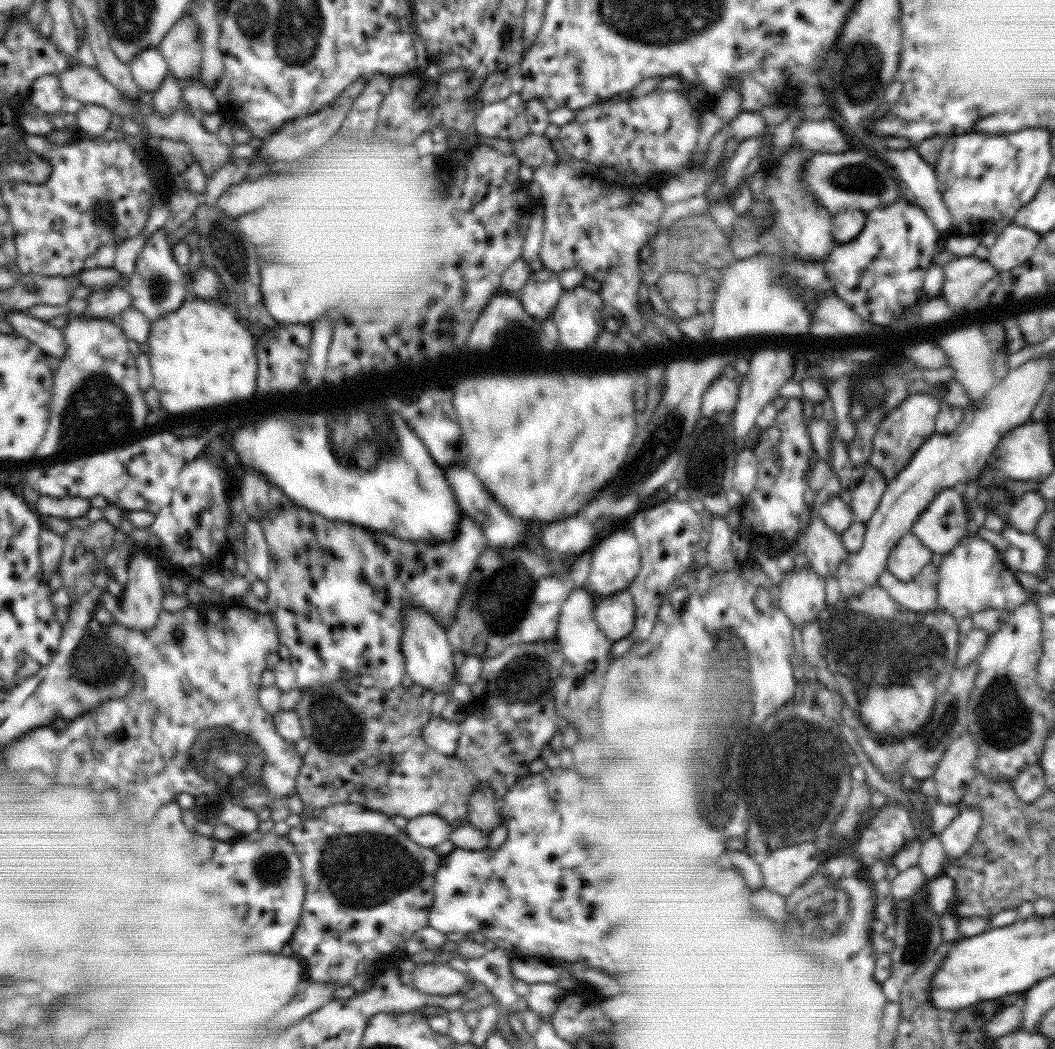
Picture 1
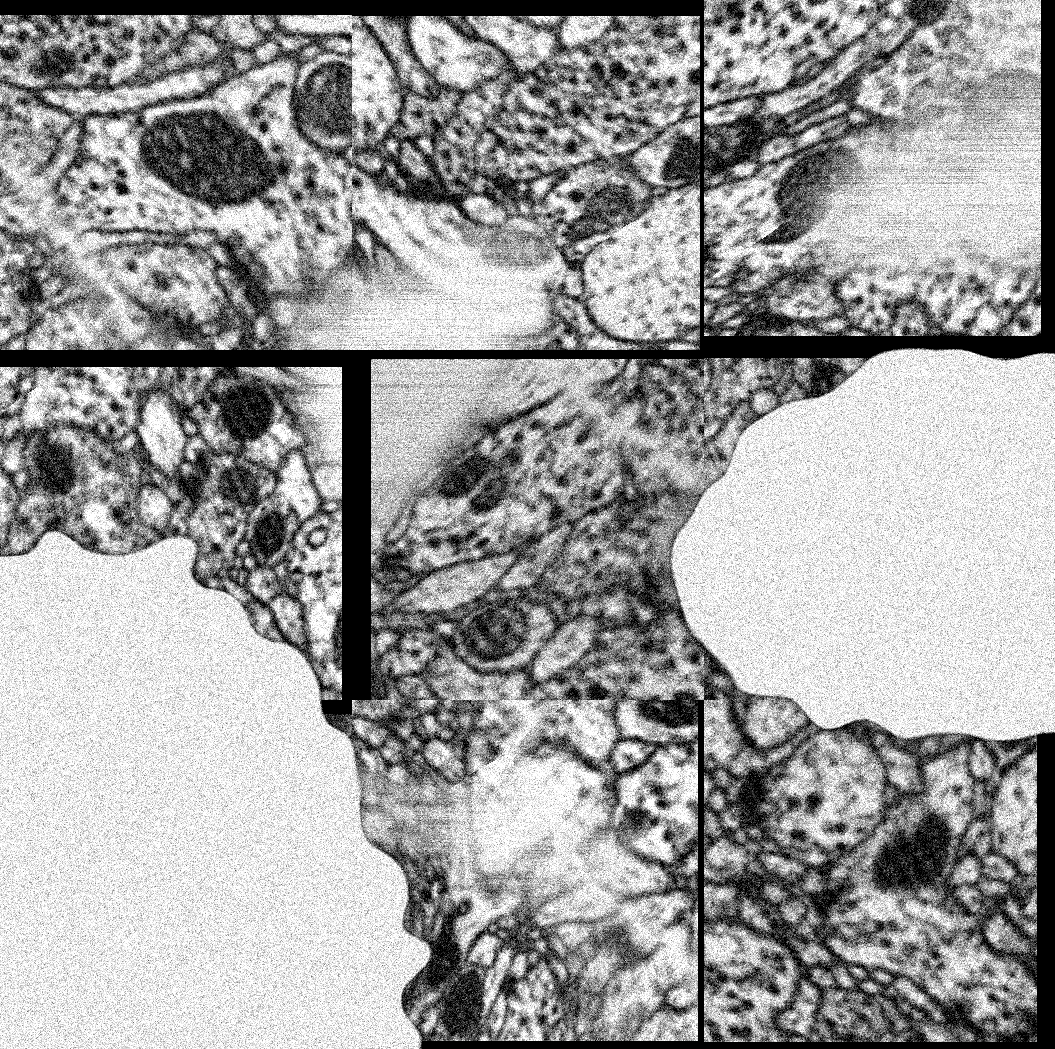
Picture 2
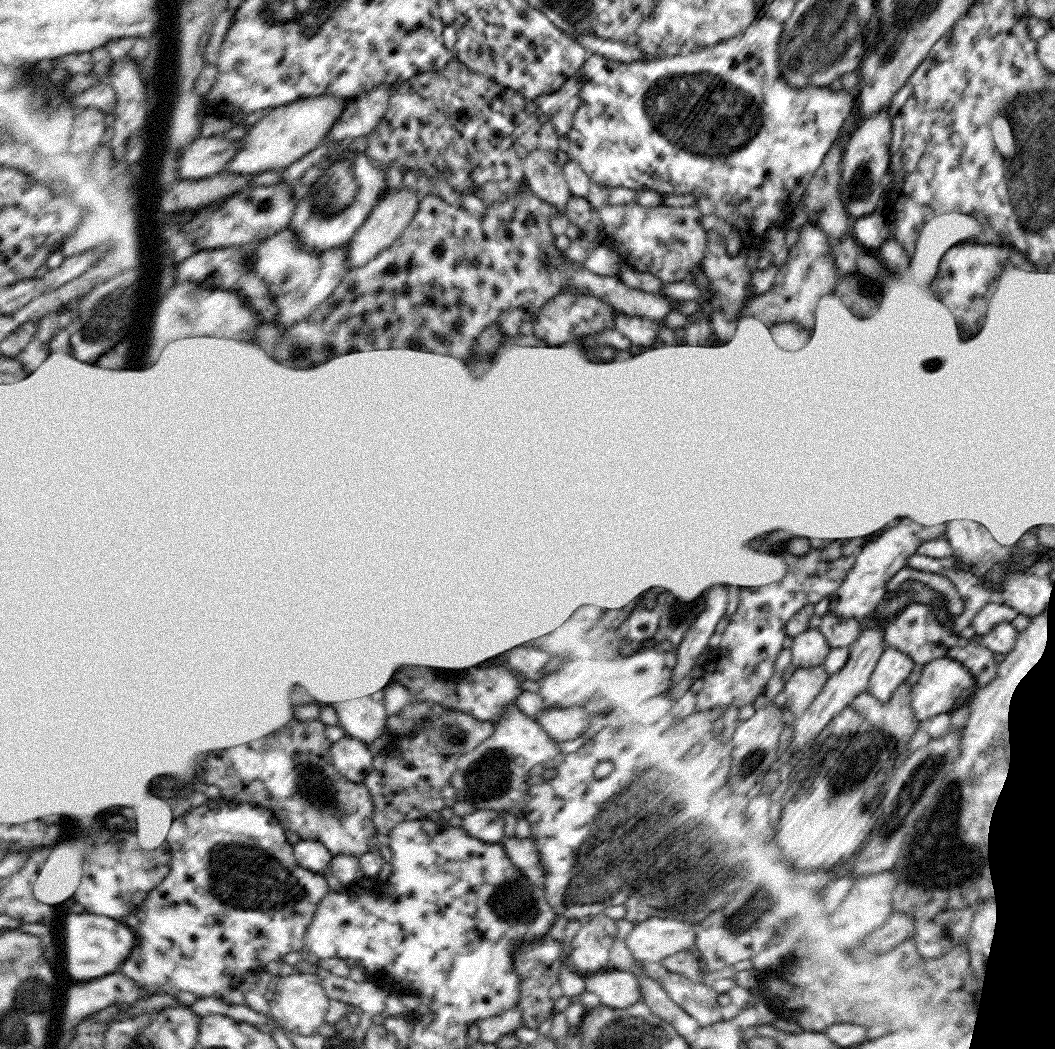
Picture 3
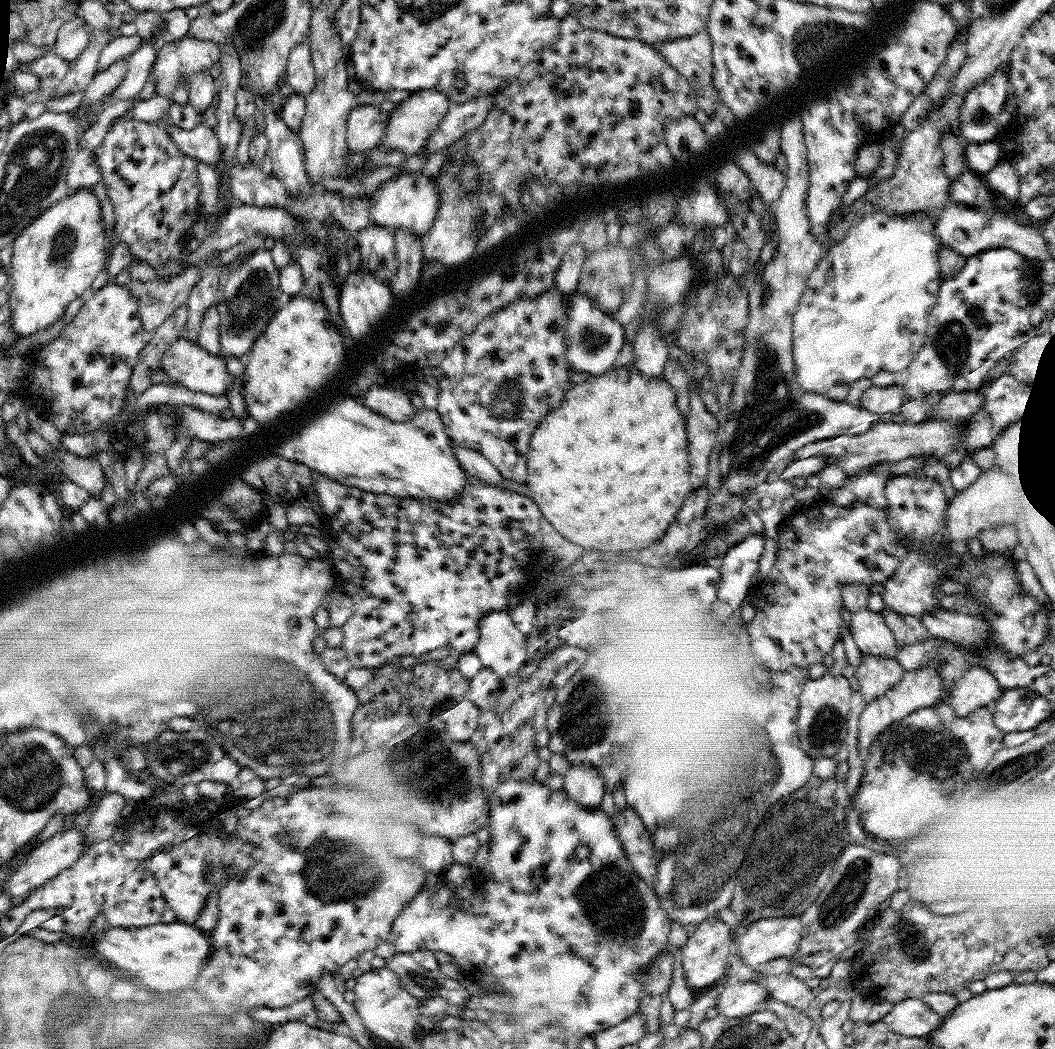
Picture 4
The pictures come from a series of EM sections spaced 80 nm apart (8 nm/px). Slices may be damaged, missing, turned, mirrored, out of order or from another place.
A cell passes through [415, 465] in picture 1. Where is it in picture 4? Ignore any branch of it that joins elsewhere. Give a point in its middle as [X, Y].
[343, 440]

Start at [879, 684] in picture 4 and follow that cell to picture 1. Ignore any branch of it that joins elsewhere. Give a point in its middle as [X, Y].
[824, 550]

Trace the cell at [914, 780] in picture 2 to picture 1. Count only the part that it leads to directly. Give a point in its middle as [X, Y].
[50, 340]

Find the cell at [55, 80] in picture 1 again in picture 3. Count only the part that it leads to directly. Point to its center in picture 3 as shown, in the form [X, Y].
[87, 131]

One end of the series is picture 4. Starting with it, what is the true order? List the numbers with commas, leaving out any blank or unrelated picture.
4, 3, 2, 1

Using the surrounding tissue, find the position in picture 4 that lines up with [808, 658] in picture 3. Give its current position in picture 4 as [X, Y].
[875, 635]

